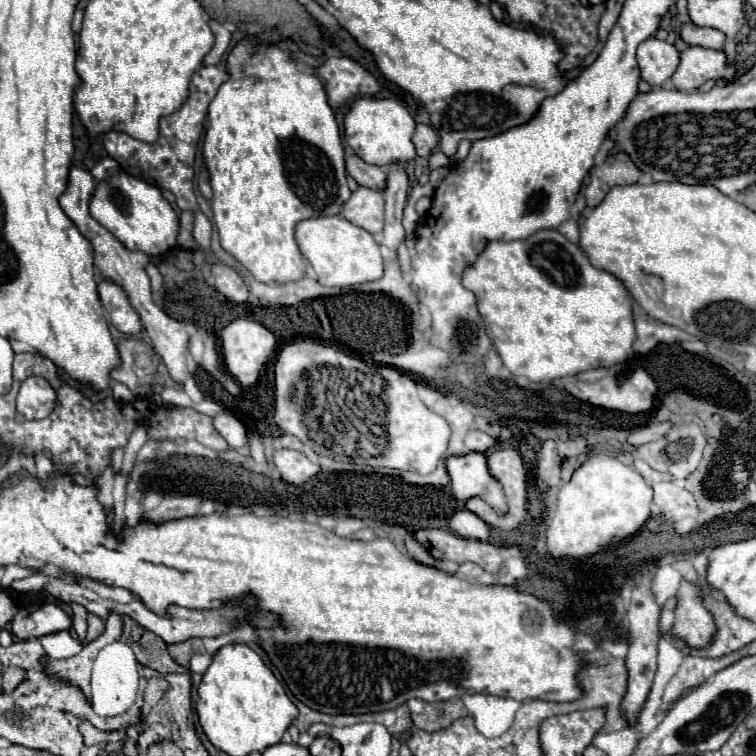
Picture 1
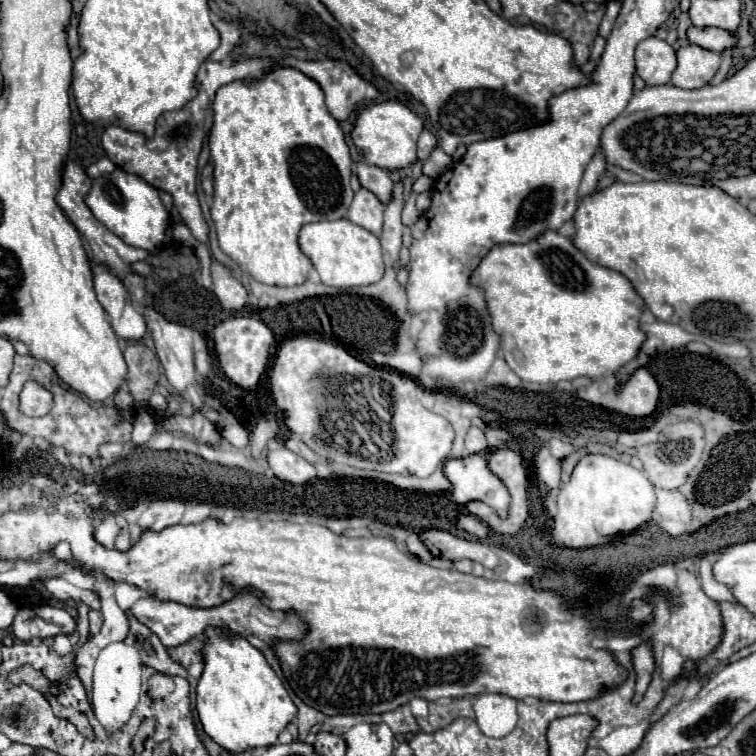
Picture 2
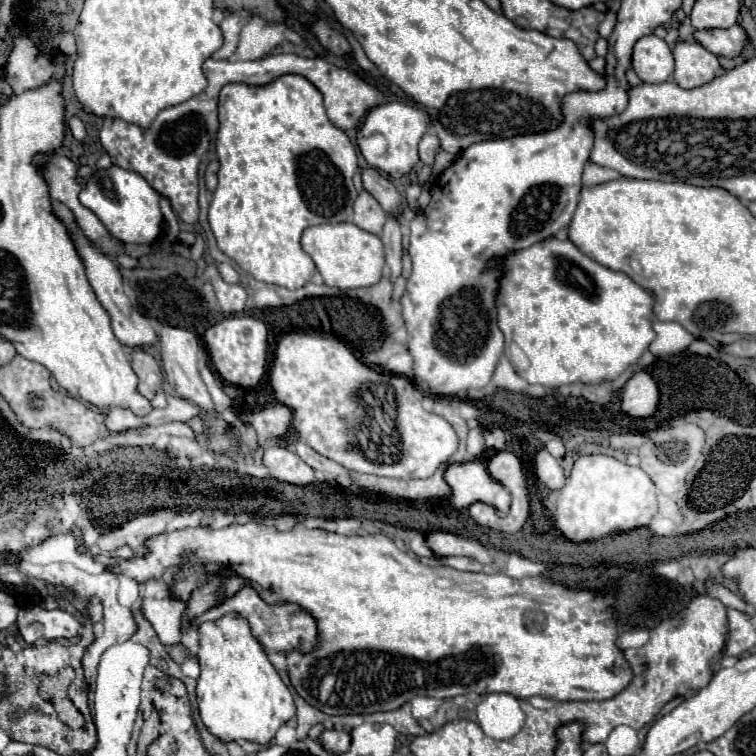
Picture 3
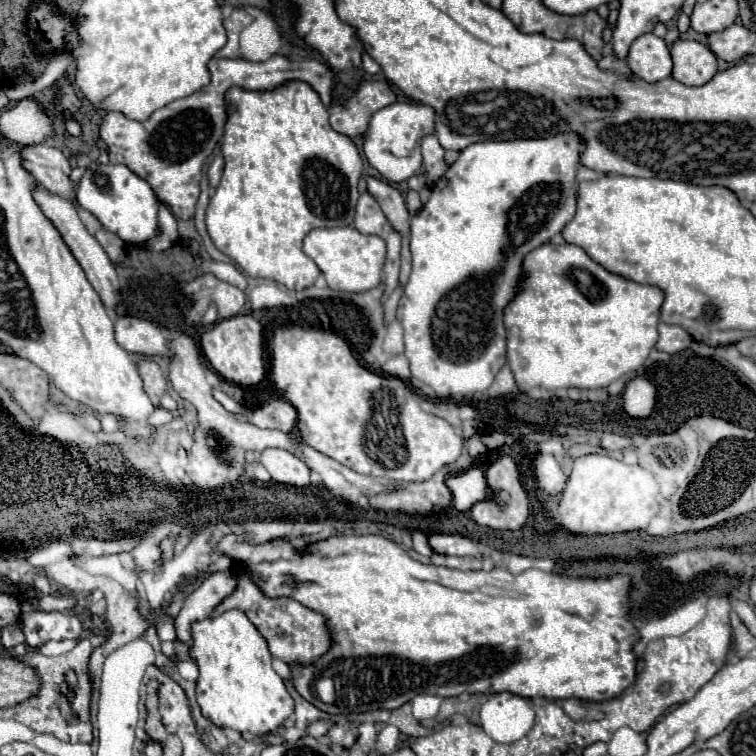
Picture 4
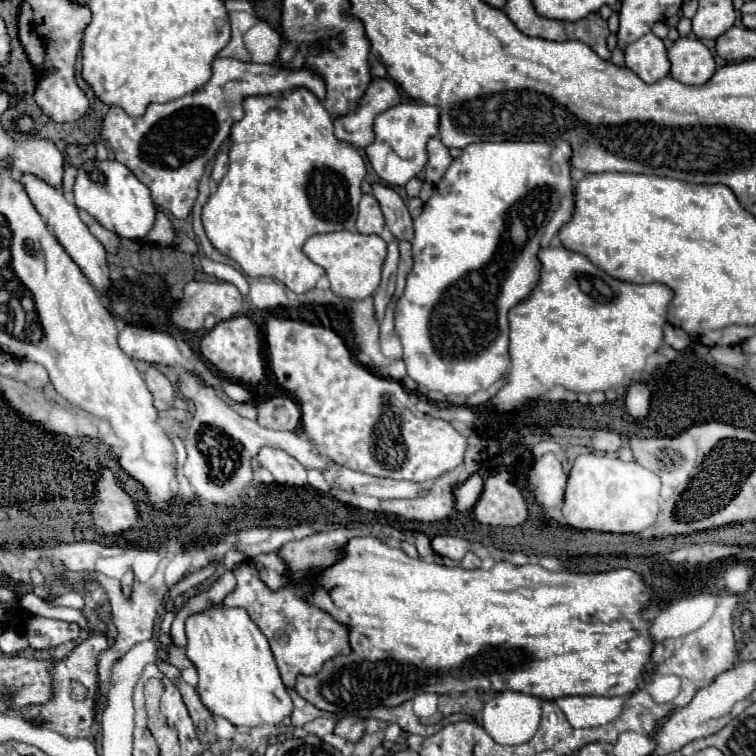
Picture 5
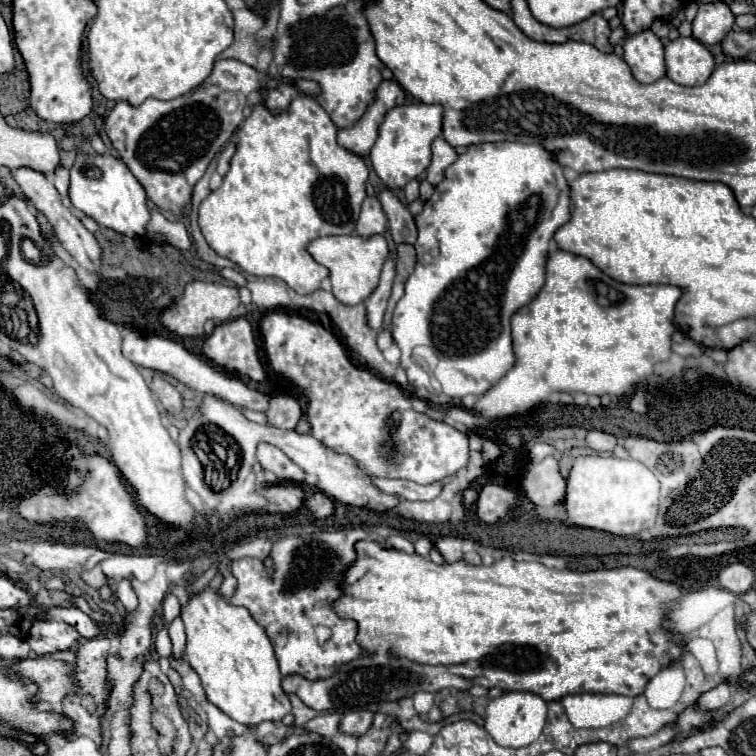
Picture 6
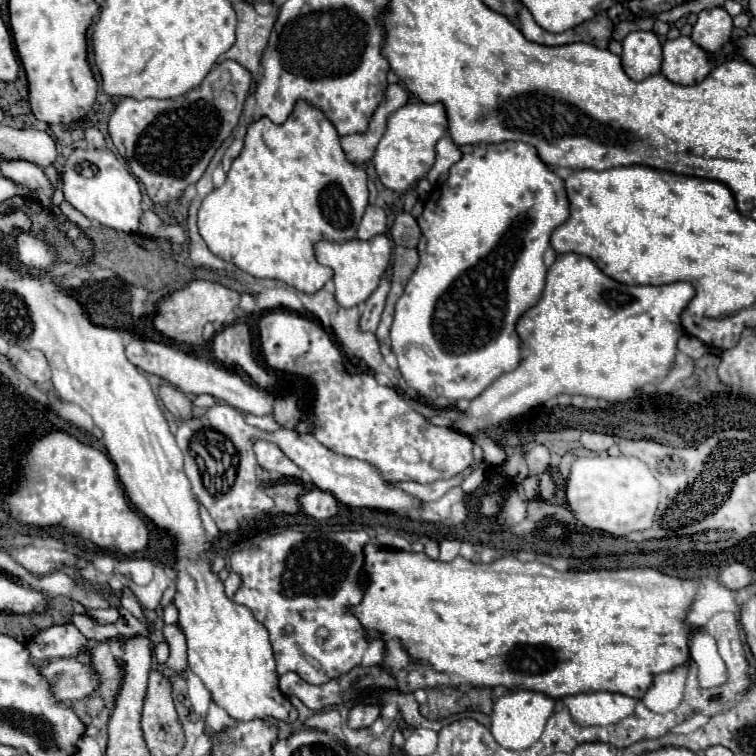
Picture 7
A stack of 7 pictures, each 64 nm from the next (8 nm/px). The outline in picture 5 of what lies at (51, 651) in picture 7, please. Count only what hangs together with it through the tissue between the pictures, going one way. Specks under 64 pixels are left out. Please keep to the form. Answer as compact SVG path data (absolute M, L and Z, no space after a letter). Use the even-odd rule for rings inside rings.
M30 616L26 624L28 644L36 650L52 648L70 640L80 638L80 626L74 622L44 618L44 616Z

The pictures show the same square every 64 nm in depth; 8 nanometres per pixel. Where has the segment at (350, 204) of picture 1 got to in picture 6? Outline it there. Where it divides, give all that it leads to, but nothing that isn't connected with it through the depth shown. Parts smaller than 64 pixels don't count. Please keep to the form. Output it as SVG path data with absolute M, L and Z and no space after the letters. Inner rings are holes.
M366 198L362 202L362 212L356 224L356 232L360 236L372 236L372 234L382 234L386 230L386 216L384 210L378 202L378 198Z

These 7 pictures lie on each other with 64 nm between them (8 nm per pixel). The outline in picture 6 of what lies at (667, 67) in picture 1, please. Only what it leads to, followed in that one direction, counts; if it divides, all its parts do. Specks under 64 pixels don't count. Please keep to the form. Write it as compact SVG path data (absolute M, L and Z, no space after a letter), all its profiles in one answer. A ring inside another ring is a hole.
M652 30L624 40L624 60L630 66L634 78L642 84L652 84L666 74L664 46Z

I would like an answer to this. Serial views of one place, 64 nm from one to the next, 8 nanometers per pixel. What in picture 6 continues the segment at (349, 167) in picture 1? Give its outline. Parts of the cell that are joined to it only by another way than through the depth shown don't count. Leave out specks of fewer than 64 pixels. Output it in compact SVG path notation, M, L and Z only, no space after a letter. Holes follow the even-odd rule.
M388 188L378 192L378 200L388 218L388 226L390 226L390 234L392 234L394 242L396 244L402 244L402 242L414 244L416 242L416 224L414 224L410 210Z

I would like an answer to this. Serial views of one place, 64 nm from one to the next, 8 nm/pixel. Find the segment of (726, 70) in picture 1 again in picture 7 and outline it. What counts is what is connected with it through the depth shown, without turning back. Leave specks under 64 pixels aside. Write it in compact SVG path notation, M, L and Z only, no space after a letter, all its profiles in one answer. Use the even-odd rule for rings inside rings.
M678 36L676 40L668 40L664 44L664 60L662 74L684 86L698 84L712 70L712 62L708 52L700 48L690 36Z

